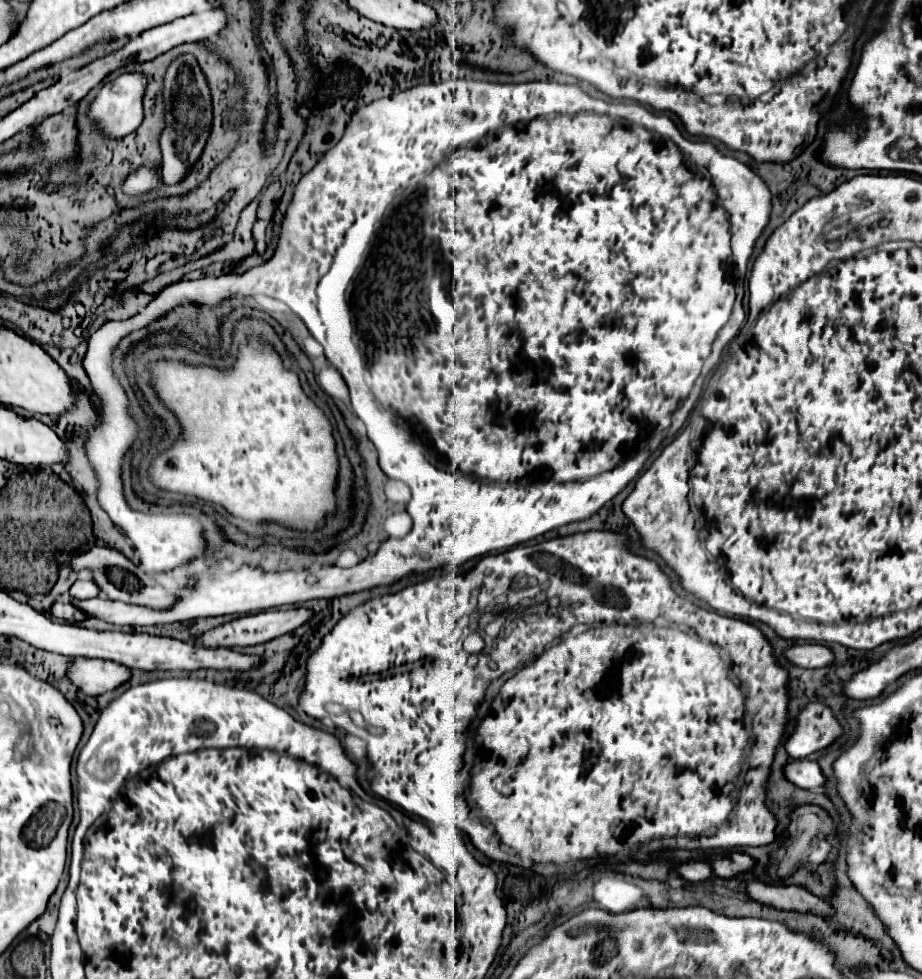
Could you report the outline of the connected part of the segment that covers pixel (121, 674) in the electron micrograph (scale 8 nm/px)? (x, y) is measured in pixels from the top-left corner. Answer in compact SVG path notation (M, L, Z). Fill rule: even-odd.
M74 658L74 668L70 668L70 680L88 696L108 692L118 684L126 682L130 670L126 666L108 662L108 660L90 660L90 658Z

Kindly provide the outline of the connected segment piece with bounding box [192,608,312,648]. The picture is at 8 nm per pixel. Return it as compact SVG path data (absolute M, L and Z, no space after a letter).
M290 608L290 610L264 610L260 614L252 614L252 616L240 616L236 620L230 620L230 622L224 622L224 624L218 624L214 626L212 630L208 632L202 632L202 634L196 634L192 636L192 642L198 644L198 646L204 646L204 648L234 648L234 646L256 646L256 644L264 644L272 638L278 638L286 632L292 632L296 630L298 626L302 626L308 618L312 616L310 610L306 608Z

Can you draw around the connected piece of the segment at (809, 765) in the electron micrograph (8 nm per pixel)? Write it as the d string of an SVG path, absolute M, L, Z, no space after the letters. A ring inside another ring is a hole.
M796 760L788 764L784 772L786 772L786 778L790 778L790 782L794 782L804 790L826 786L826 776L822 774L820 766L812 760Z

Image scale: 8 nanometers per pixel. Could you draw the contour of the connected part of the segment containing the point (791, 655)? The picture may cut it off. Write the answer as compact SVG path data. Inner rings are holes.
M822 644L792 646L786 652L786 656L792 664L802 666L802 668L824 668L824 666L830 666L834 662L834 652Z

